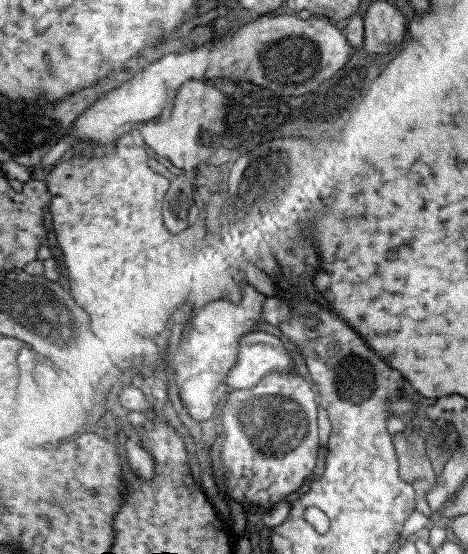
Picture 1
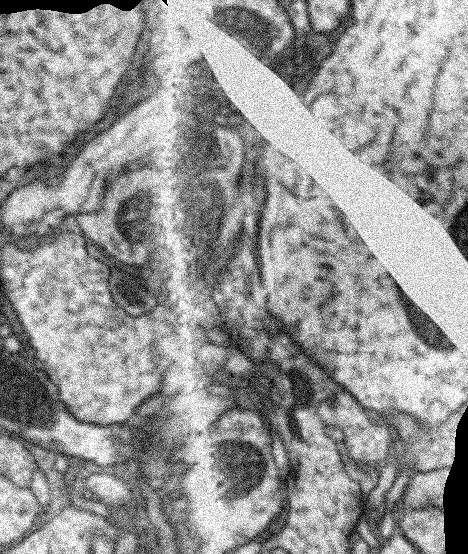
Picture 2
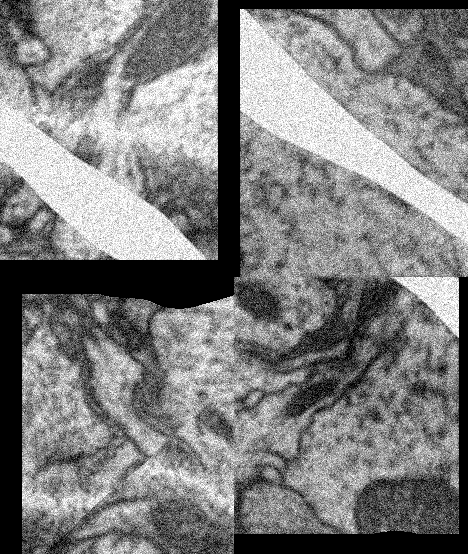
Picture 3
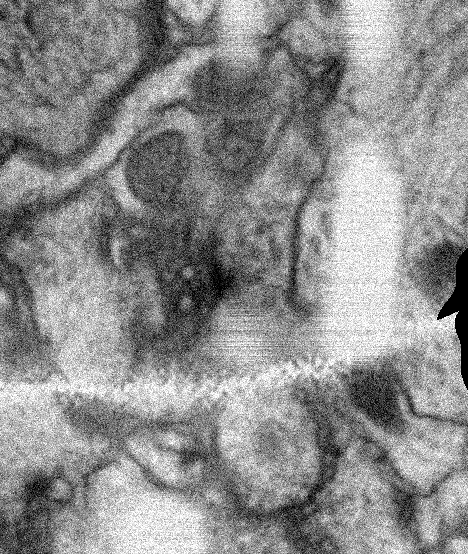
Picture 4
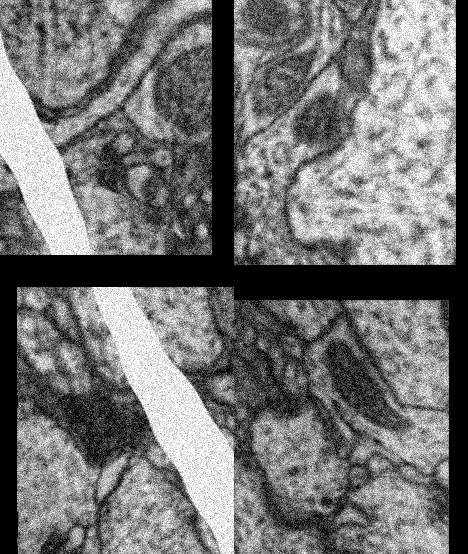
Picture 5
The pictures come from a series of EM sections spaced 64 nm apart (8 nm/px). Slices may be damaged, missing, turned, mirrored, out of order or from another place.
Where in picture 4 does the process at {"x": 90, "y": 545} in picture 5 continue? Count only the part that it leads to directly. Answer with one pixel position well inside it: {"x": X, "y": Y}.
{"x": 79, "y": 484}

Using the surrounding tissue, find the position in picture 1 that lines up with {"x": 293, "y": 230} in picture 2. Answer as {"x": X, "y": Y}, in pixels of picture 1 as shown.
{"x": 374, "y": 216}

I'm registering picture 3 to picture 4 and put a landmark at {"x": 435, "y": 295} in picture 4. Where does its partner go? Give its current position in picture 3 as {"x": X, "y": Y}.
{"x": 421, "y": 490}

